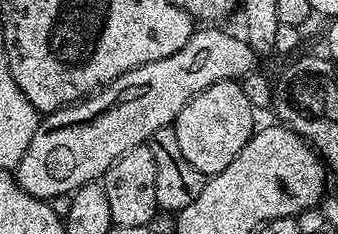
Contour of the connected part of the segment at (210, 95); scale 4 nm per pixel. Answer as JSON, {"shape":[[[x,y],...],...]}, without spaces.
{"shape":[[[238,80],[212,84],[212,88],[204,88],[204,92],[192,96],[172,123],[184,157],[201,174],[209,176],[224,172],[224,168],[236,160],[236,152],[240,152],[240,148],[244,148],[244,144],[248,144],[254,135],[254,105],[246,94],[245,85]]]}

